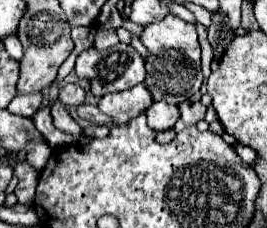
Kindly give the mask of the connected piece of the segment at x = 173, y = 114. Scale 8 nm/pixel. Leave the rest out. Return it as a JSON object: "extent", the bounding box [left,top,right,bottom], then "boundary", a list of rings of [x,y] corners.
{"extent":[145,103,179,133],"boundary":[[[153,103],[145,111],[145,115],[147,115],[147,125],[155,133],[161,133],[161,131],[167,131],[167,129],[173,129],[175,121],[179,119],[179,109],[171,107],[169,103]]]}

